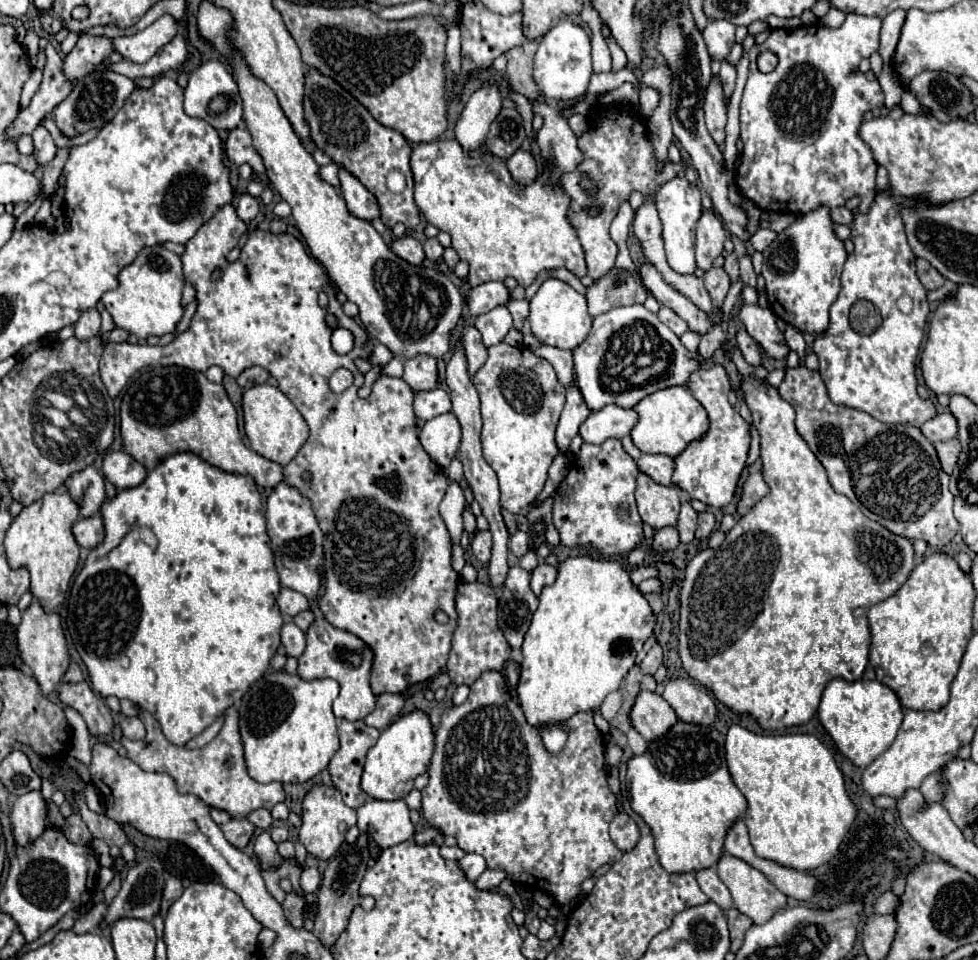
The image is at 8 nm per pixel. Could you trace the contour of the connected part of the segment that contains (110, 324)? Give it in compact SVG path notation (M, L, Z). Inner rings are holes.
M104 309L104 311L101 312L101 340L103 344L106 344L108 342L108 335L110 334L110 331L114 329L114 321L112 321L112 317L110 317L110 313Z

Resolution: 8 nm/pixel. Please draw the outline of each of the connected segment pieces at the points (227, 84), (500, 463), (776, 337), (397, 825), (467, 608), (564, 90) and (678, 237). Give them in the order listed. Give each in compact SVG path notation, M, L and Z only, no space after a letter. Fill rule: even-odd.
M208 61L202 63L196 71L190 73L188 85L184 89L184 111L190 117L204 119L218 131L230 131L242 121L242 99L238 95L238 87L234 77L228 73L224 63Z
M506 343L488 347L488 359L472 375L472 381L476 383L480 399L482 455L486 463L496 471L496 477L500 481L500 505L510 513L526 515L528 505L544 489L548 467L558 455L558 447L554 443L554 427L558 423L558 415L566 401L566 389L560 385L552 365L546 359L534 355L526 347L512 347Z
M742 305L738 317L746 325L746 331L762 347L770 359L786 359L790 347L786 345L784 333L776 325L776 315L770 309L760 309L758 305Z
M368 799L358 807L358 829L366 831L382 849L408 841L414 835L410 809L402 799Z
M460 583L456 593L458 627L452 639L452 651L446 665L450 679L456 685L472 685L484 671L502 671L504 663L510 659L510 645L498 627L496 613L496 593L490 585L482 583Z
M560 19L550 31L540 39L538 51L534 55L534 81L546 99L572 99L586 93L588 81L592 77L592 57L590 57L590 37L570 19Z
M676 177L668 183L664 183L656 195L654 203L660 215L660 221L664 225L664 243L666 243L666 253L668 253L668 263L674 271L678 273L694 273L696 269L696 259L694 259L694 227L698 221L698 215L702 213L702 203L700 203L700 189L696 185L690 185L684 177Z

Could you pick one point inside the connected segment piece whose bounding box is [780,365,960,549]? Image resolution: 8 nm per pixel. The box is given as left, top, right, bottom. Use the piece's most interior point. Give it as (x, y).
(891, 472)

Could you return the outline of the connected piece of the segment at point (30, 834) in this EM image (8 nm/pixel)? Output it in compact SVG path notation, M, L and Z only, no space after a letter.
M28 791L16 797L12 805L12 827L16 843L30 843L46 829L46 801L40 791Z

